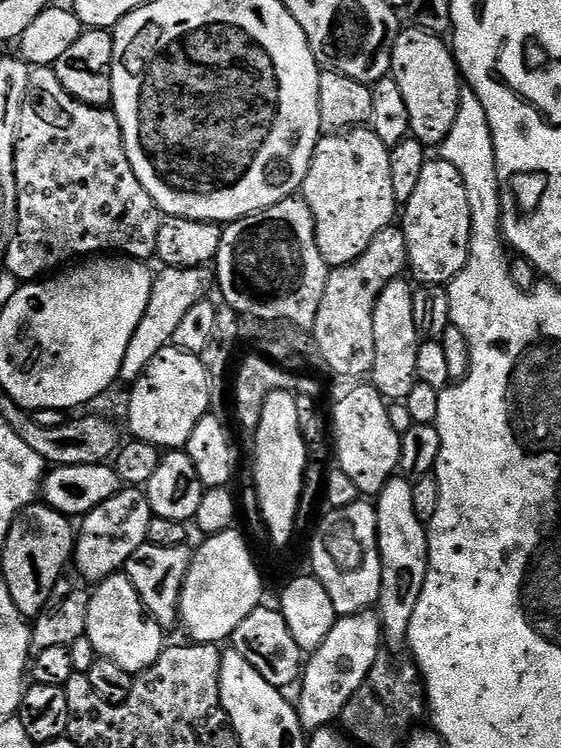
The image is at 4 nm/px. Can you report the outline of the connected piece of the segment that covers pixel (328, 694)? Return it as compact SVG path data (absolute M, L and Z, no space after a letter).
M375 611L359 612L337 619L334 630L326 634L326 642L322 642L322 646L318 646L318 650L307 657L302 669L300 701L297 699L294 707L305 730L326 728L339 721L354 690L366 682L366 674L370 674L374 662L381 659L380 648L382 629L379 615Z

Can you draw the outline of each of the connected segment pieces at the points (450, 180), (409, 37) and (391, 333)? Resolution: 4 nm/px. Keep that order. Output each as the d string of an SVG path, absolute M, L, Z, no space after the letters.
M439 158L429 159L422 170L422 179L408 203L402 208L402 227L408 251L408 268L413 281L421 285L447 286L460 273L468 261L472 219L466 186L450 162Z
M415 26L405 27L397 32L396 39L392 41L390 75L398 82L398 90L402 90L402 102L406 102L406 114L410 114L408 130L411 139L426 146L439 146L450 134L454 118L458 118L462 91L462 77L449 41L435 32Z
M401 278L390 282L374 306L374 366L370 383L388 402L402 402L417 383L418 350L422 343L414 326L413 285Z

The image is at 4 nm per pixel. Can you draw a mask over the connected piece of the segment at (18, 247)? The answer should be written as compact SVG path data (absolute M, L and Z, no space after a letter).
M52 66L33 67L28 73L28 89L26 90L26 98L22 102L22 114L16 135L16 185L18 186L16 231L8 244L8 253L2 264L18 282L39 281L41 278L63 269L65 265L77 258L96 258L101 254L119 254L129 260L148 262L155 257L158 226L162 219L162 213L156 208L154 198L150 198L150 194L146 194L146 186L142 186L142 182L138 182L138 174L134 174L134 166L130 166L130 158L126 158L126 146L115 112L108 108L92 108L79 101L78 98L72 97L63 88L62 82L56 77Z

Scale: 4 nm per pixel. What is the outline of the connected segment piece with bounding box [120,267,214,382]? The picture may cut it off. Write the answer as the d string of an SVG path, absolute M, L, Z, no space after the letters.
M161 267L152 277L152 293L150 302L146 302L146 314L142 314L142 322L134 330L134 338L130 338L130 346L126 346L126 358L122 358L120 380L135 382L150 366L150 362L158 354L158 350L172 344L174 334L182 318L193 306L209 295L208 287L213 287L214 276L207 267L203 268L166 268Z

